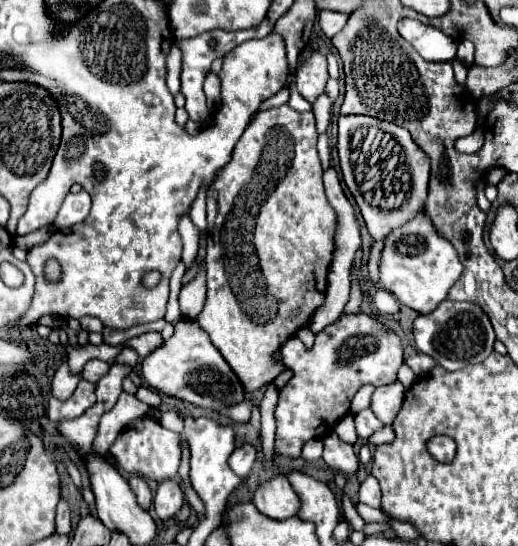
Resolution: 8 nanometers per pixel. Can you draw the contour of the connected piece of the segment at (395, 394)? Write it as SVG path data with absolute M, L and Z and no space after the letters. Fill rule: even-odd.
M393 381L385 387L377 387L371 399L371 411L383 425L391 425L397 411L401 409L403 397L405 397L405 387L399 381Z

